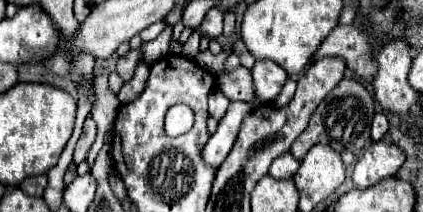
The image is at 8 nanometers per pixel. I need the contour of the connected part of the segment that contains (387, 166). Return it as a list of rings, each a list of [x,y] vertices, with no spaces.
[[[383,140],[373,142],[365,148],[363,156],[357,160],[353,170],[353,184],[357,188],[369,188],[385,178],[391,178],[397,174],[397,170],[405,162],[405,152],[395,146],[387,144]]]

